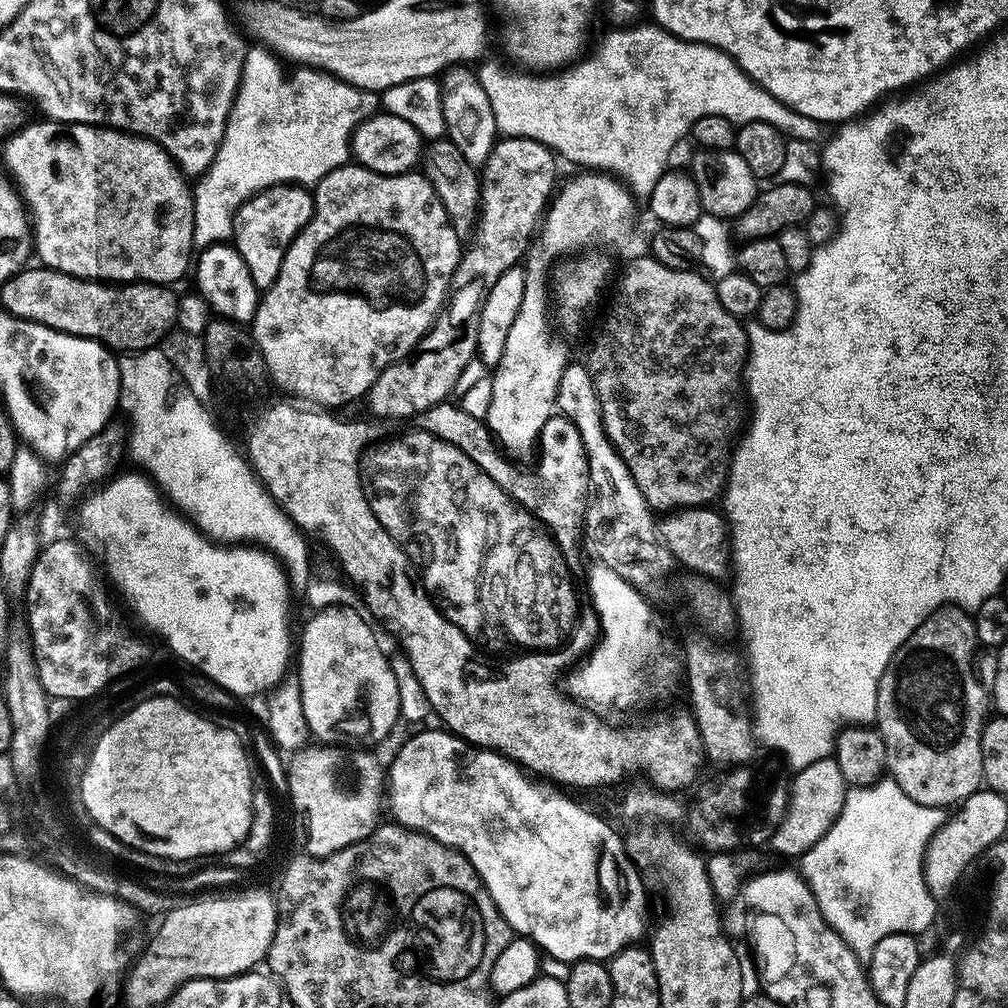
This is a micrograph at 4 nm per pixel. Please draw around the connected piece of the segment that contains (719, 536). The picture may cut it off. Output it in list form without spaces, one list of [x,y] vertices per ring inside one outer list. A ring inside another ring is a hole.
[[[712,506],[677,508],[657,519],[656,532],[677,565],[685,564],[691,573],[720,582],[730,572],[730,537],[723,515],[714,509]]]

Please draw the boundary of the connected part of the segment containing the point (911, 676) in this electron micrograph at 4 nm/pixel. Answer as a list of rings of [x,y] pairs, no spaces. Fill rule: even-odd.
[[[959,606],[939,608],[934,614],[930,614],[930,618],[926,618],[922,622],[922,626],[918,626],[918,630],[914,630],[914,634],[910,638],[906,638],[906,642],[902,642],[900,649],[889,659],[886,670],[880,679],[875,727],[878,729],[886,746],[886,754],[888,755],[887,771],[890,773],[891,779],[896,780],[898,786],[902,786],[902,790],[906,790],[906,794],[914,802],[918,802],[922,806],[947,809],[949,807],[948,804],[959,805],[968,796],[980,791],[982,788],[984,767],[982,766],[982,742],[980,741],[980,736],[984,732],[986,723],[986,715],[984,716],[986,688],[985,685],[984,688],[980,685],[980,680],[976,677],[975,670],[972,669],[972,659],[975,658],[976,651],[978,651],[978,645],[976,643],[976,631],[974,630],[972,616]]]

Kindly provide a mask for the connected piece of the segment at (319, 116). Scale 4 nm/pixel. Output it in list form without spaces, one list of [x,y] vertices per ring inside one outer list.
[[[252,47],[244,53],[240,85],[236,87],[236,97],[232,100],[232,109],[228,115],[224,137],[218,146],[218,154],[214,154],[214,160],[194,184],[192,247],[196,250],[231,241],[236,212],[251,196],[256,196],[275,184],[315,186],[324,176],[344,167],[350,160],[350,137],[353,130],[378,108],[378,96],[375,92],[365,92],[363,88],[347,84],[337,76],[321,72],[319,68],[296,66],[291,69],[293,72],[287,72],[283,68],[285,65],[267,48]]]

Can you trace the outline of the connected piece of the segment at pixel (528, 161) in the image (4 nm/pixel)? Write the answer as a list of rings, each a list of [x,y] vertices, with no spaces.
[[[503,137],[492,148],[480,168],[480,213],[475,226],[477,230],[484,232],[484,244],[496,244],[496,248],[488,248],[492,256],[484,256],[484,268],[496,264],[496,274],[501,275],[515,267],[527,255],[539,218],[547,209],[556,188],[556,163],[558,160],[555,153],[534,139]]]

